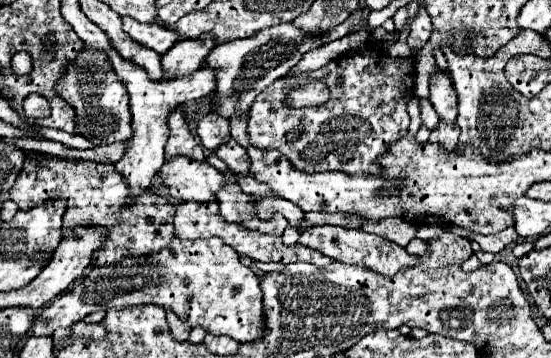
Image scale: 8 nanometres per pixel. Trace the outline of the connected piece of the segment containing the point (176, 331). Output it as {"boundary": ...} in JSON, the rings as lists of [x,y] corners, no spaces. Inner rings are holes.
{"boundary":[[[170,310],[168,312],[168,326],[170,326],[170,332],[172,336],[178,340],[178,342],[184,342],[188,340],[188,334],[190,334],[190,326],[184,326],[184,322],[180,322],[180,318],[176,318]]]}

